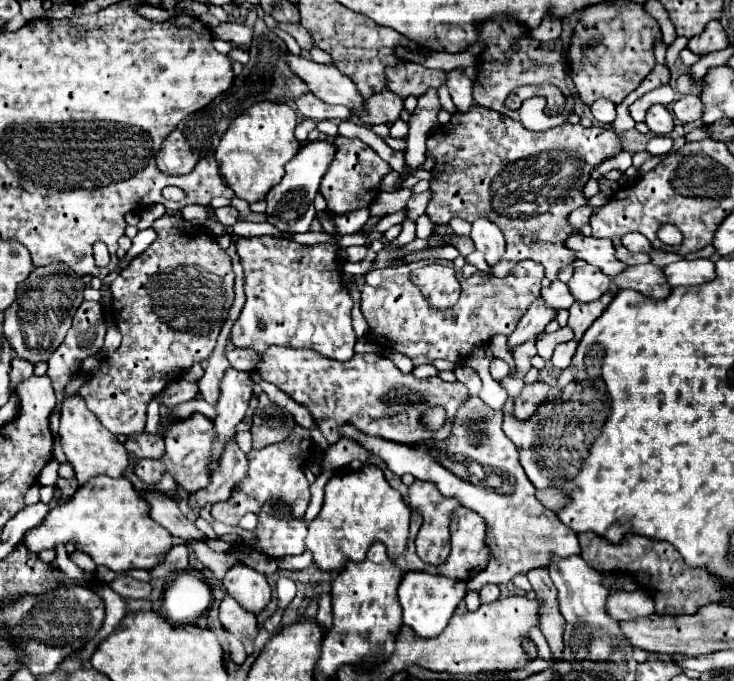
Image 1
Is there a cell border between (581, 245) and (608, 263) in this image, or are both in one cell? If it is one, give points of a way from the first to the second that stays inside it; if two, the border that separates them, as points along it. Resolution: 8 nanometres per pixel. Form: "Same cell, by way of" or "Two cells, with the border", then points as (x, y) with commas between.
Same cell, by way of (607, 265)

